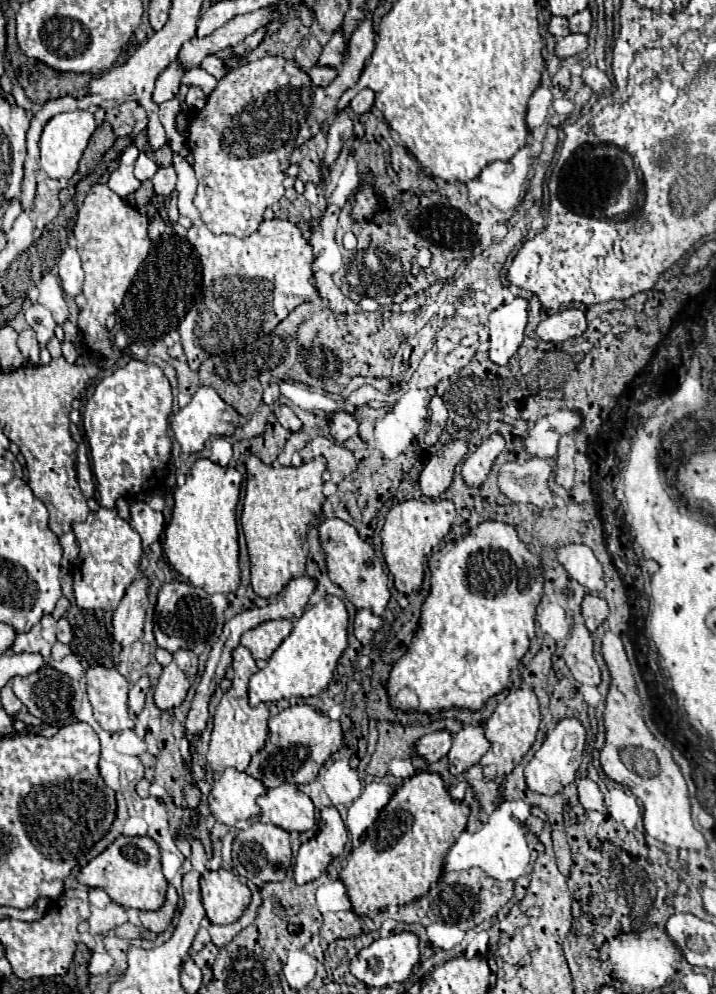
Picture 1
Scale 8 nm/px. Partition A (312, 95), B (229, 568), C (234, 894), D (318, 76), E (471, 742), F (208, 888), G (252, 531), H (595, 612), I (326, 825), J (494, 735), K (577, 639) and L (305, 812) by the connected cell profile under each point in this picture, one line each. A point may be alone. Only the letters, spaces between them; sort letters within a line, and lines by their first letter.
A
B
C F
D
E
G
H
I
J
K
L

